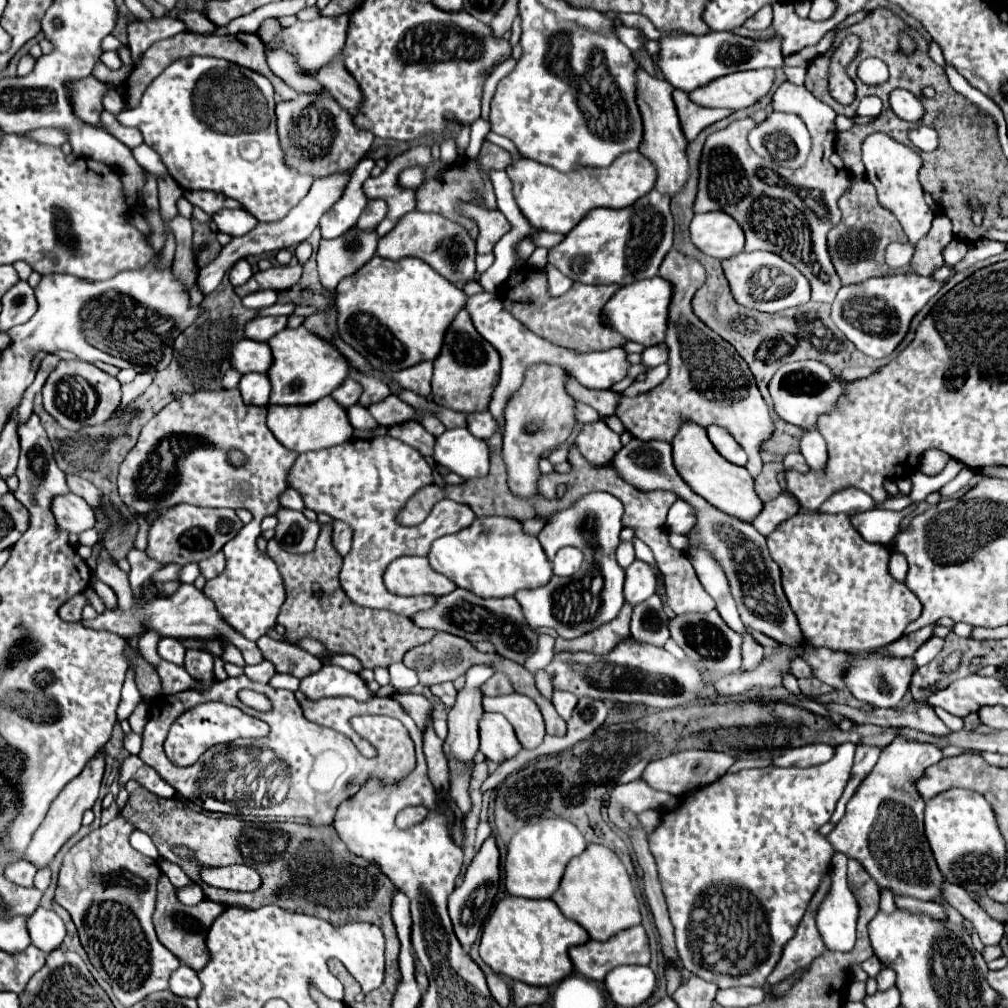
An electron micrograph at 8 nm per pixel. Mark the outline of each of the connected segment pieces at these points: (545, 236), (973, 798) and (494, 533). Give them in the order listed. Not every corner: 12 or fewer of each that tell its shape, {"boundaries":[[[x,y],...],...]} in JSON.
{"boundaries":[[[533,233],[537,247],[551,249],[565,239],[561,233]],[[979,793],[925,805],[945,881],[967,893],[1005,875],[1005,839]],[[477,517],[427,555],[479,597],[553,577],[535,535],[513,517]]]}

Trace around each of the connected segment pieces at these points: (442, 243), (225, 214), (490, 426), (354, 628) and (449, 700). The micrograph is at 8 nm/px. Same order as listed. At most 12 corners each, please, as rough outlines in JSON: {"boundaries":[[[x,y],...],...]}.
{"boundaries":[[[411,211],[379,239],[389,261],[417,257],[455,285],[475,279],[475,241]],[[219,209],[211,217],[221,233],[245,235],[257,225],[243,209]],[[489,411],[471,413],[467,429],[487,441],[501,429]],[[333,525],[315,549],[267,555],[287,599],[289,641],[313,637],[365,669],[431,641],[409,617],[361,607],[339,583]],[[453,683],[433,685],[433,693],[447,707],[455,705]]]}

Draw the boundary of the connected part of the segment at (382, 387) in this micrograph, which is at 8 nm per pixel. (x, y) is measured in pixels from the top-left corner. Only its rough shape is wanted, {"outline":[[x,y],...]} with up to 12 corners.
{"outline":[[353,371],[365,385],[359,405],[367,407],[371,403],[383,401],[391,393],[385,383],[379,379],[359,375]]}

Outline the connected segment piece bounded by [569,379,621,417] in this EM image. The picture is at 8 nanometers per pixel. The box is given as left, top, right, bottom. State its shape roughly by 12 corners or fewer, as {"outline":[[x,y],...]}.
{"outline":[[569,379],[569,393],[601,417],[615,415],[621,393],[595,391]]}

